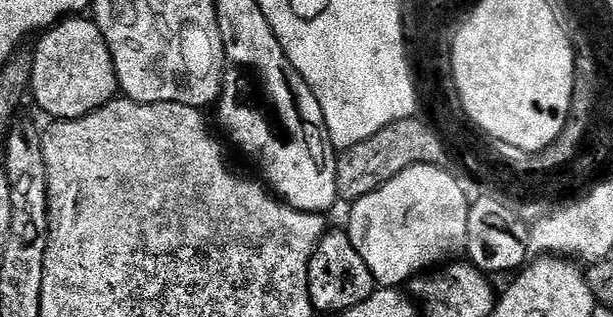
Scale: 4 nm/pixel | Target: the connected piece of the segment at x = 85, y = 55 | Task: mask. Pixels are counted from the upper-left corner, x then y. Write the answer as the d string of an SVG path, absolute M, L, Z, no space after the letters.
M66 18L59 24L40 33L37 48L32 49L33 73L31 74L31 100L38 104L54 121L78 120L80 116L90 116L95 109L102 108L118 95L115 62L111 58L111 50L107 46L107 38L103 38L103 30L99 30L96 20L92 18Z

